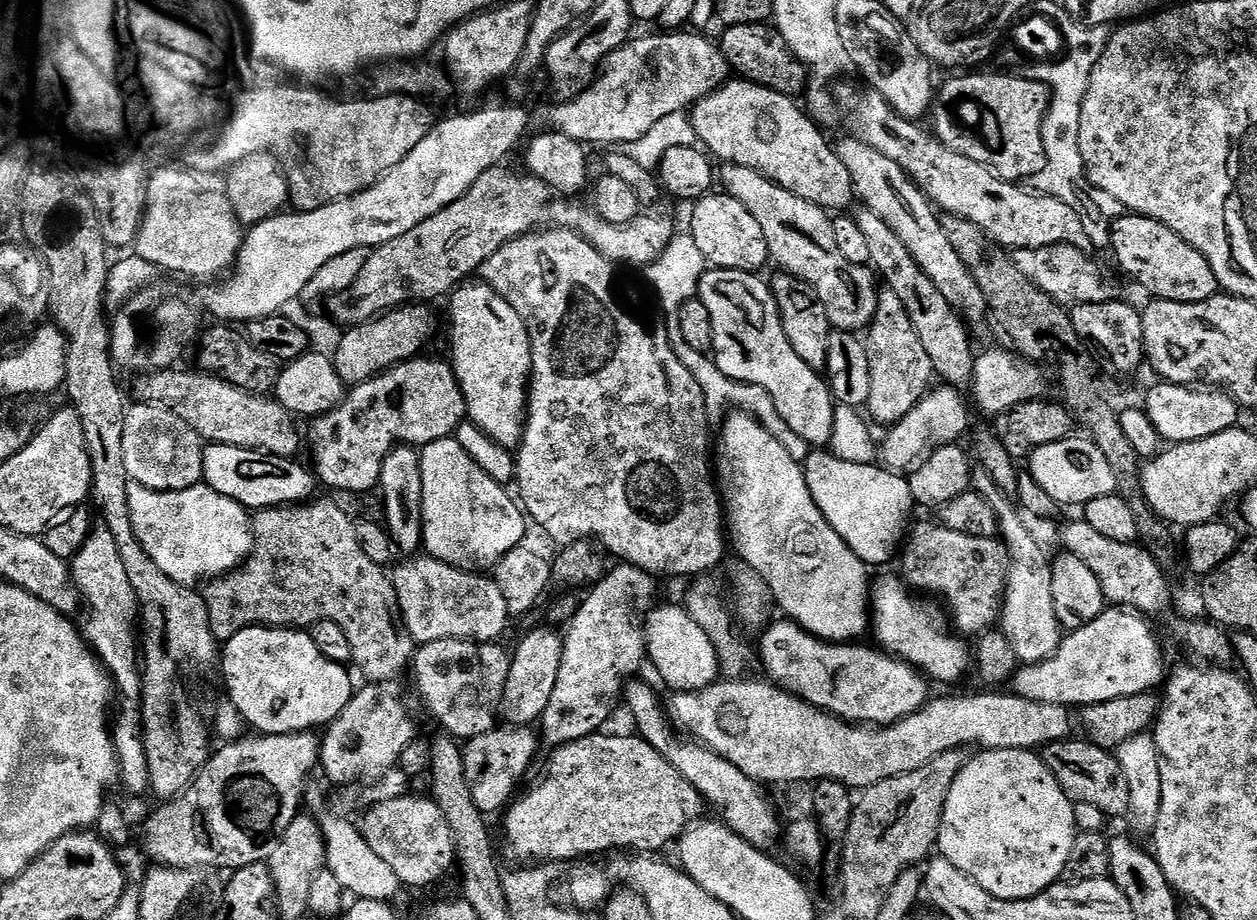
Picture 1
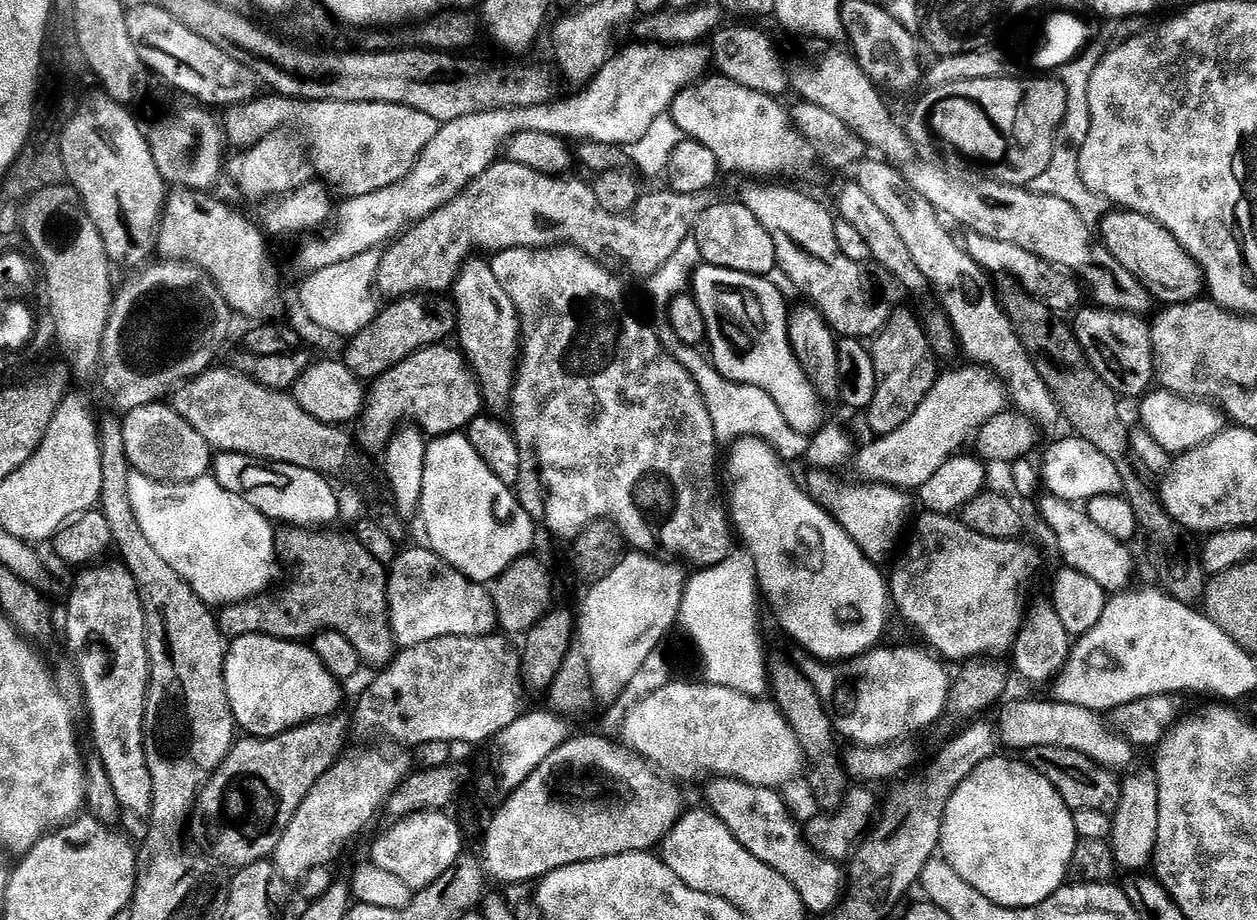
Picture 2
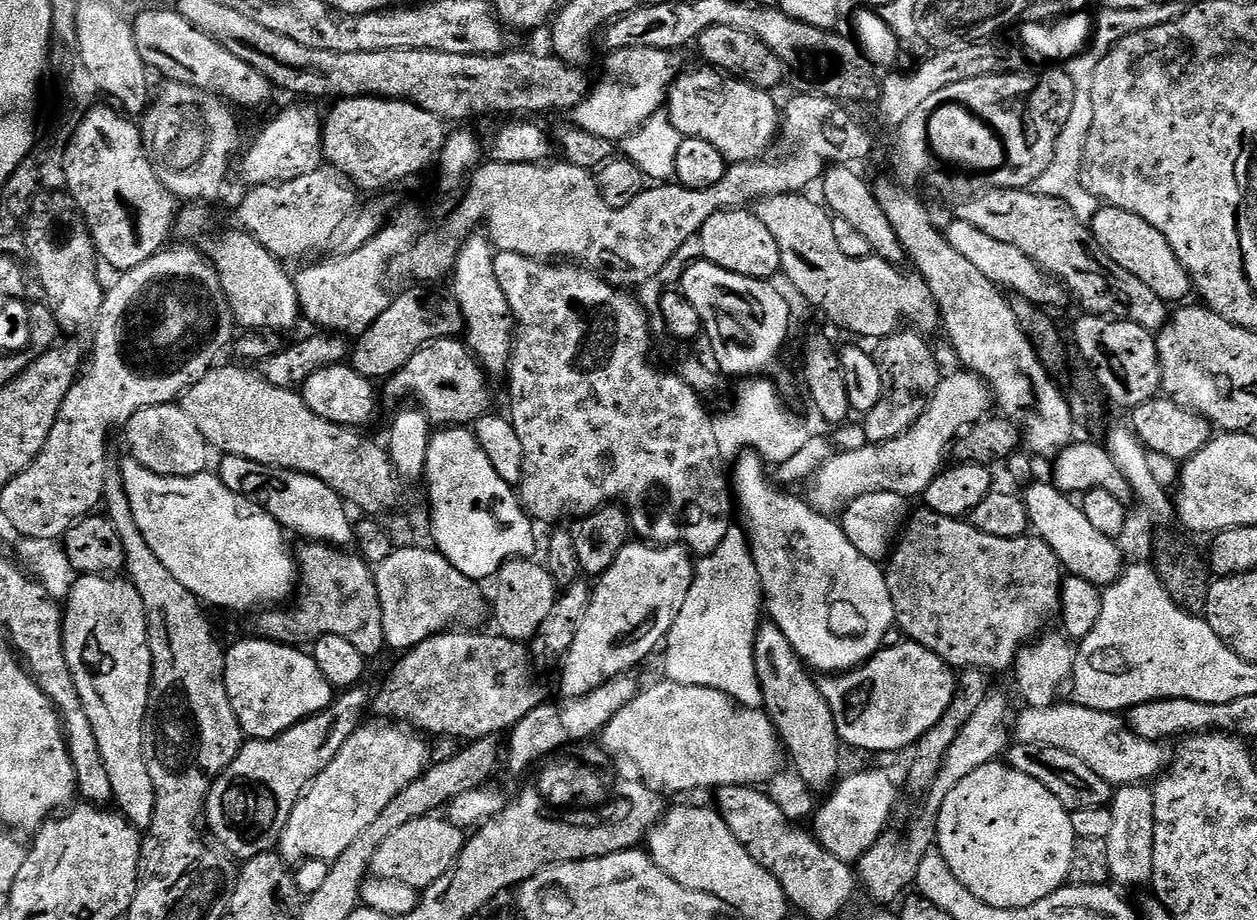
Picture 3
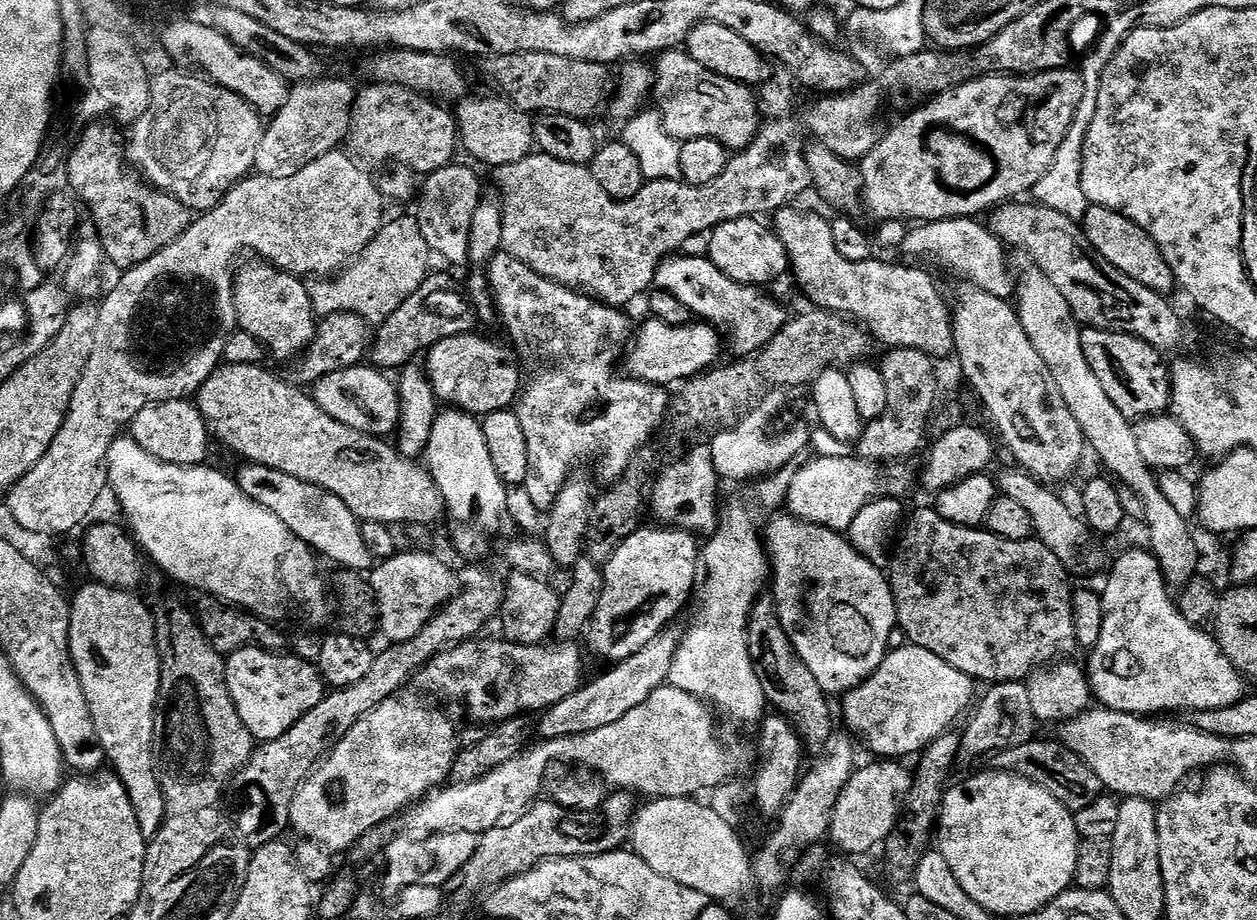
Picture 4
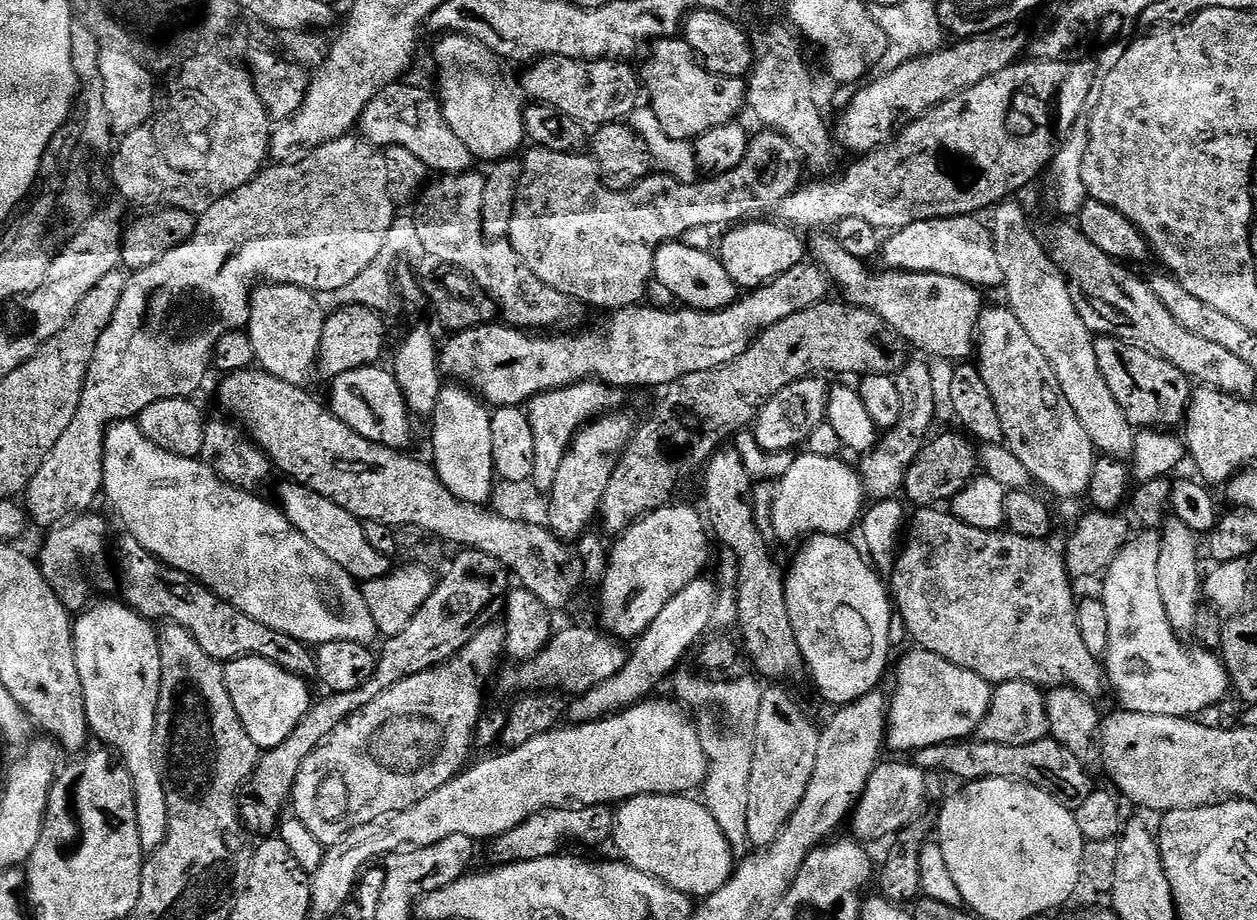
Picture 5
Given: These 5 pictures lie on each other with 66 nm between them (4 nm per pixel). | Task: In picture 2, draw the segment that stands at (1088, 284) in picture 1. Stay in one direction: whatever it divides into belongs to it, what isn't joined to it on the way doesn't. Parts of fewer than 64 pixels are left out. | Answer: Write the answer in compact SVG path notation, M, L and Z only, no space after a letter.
M968 232L966 238L968 253L972 255L974 262L978 262L980 268L989 274L1005 272L1006 275L1013 276L1023 291L1035 296L1052 312L1068 314L1064 312L1071 313L1081 303L1079 300L1082 284L1073 273L1057 268L1055 264L1038 258L1038 254L1030 254L1030 250L1022 250L1022 246L1013 246L1011 242L998 242L998 238L986 238L977 232Z

